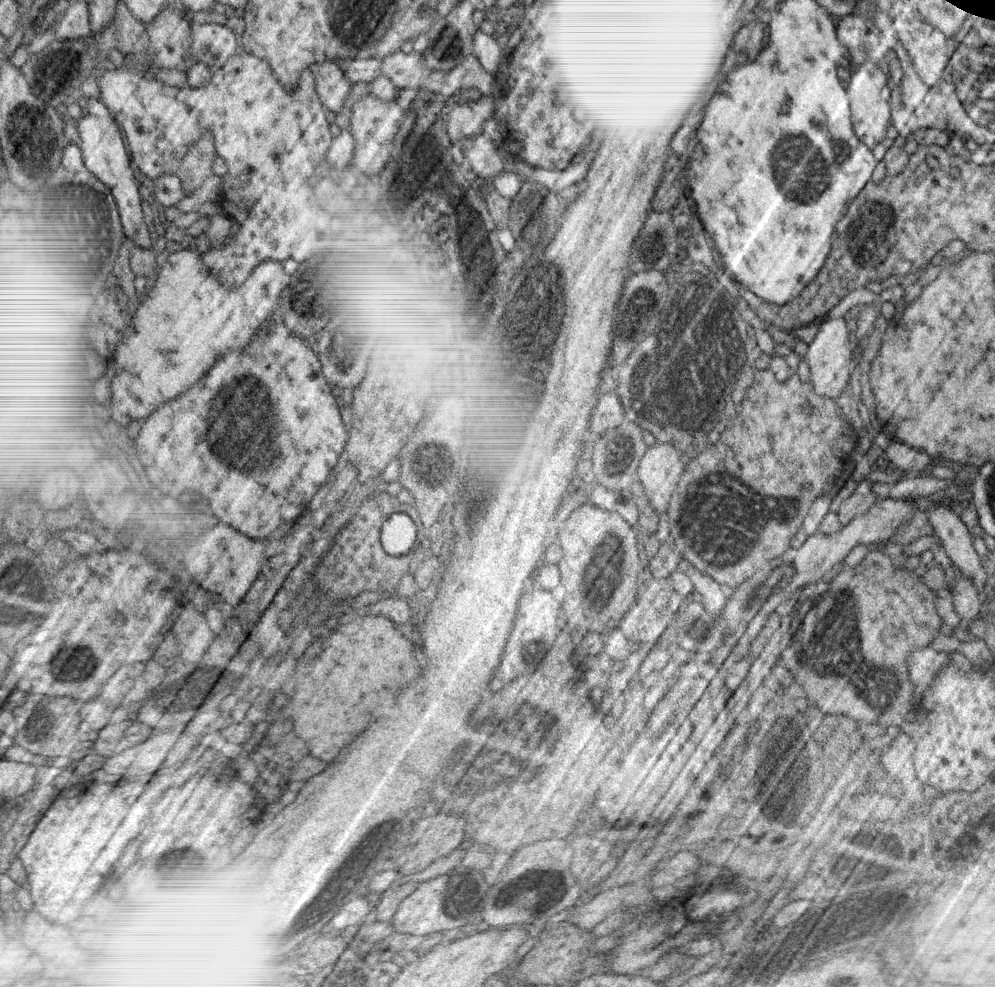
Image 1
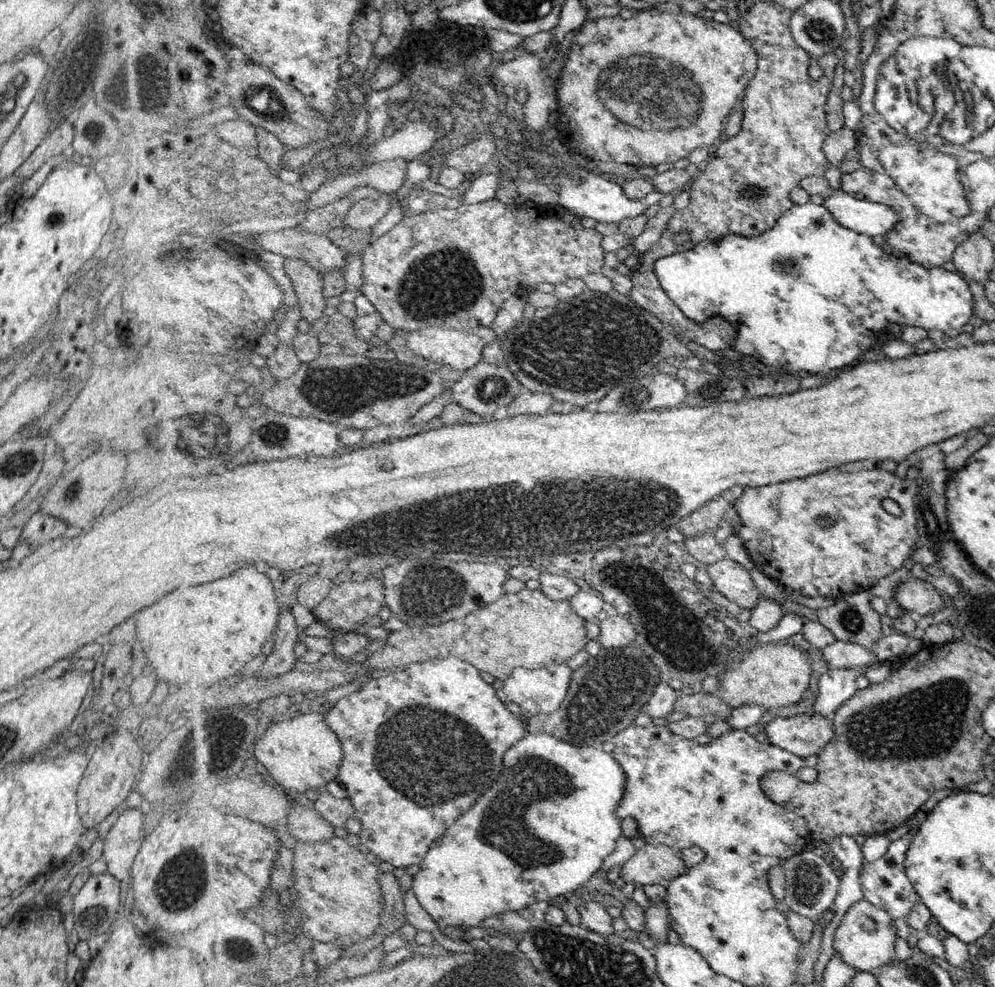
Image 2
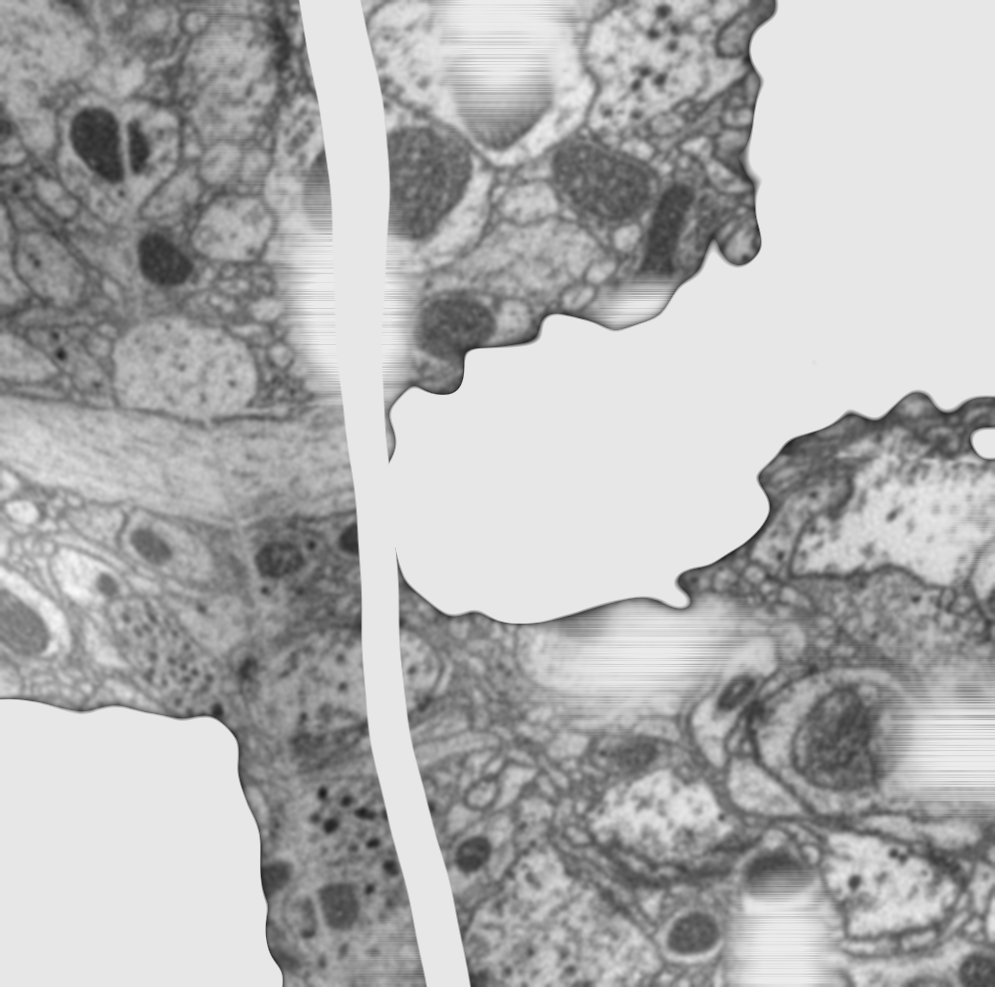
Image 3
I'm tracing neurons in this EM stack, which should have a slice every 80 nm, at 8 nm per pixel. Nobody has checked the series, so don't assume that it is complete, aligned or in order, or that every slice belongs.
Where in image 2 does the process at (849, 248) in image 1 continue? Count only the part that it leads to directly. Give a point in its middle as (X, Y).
(747, 187)

